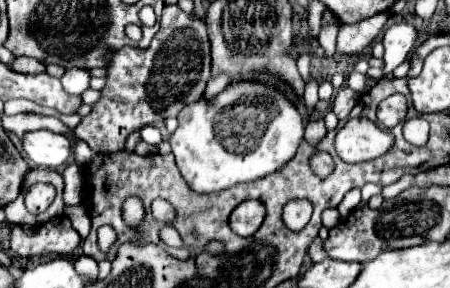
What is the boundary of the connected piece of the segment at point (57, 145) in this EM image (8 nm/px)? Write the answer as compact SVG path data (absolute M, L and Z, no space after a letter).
M50 130L26 132L22 136L22 148L32 166L48 170L56 170L72 154L72 142L68 140L68 136Z

